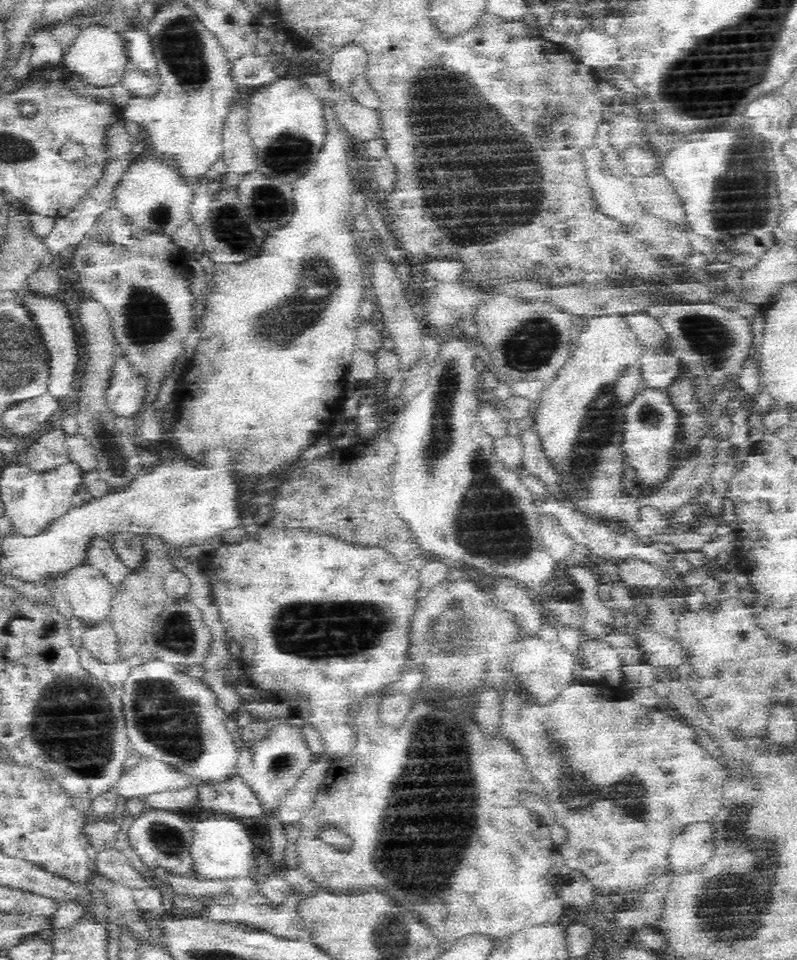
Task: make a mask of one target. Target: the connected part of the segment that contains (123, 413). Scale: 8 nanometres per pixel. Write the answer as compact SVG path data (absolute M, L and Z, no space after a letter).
M118 354L105 390L105 405L117 417L136 416L145 402L144 383L128 361Z

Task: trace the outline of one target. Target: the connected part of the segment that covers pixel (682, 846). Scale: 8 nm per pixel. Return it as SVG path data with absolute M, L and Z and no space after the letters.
M712 822L688 824L672 842L670 866L674 868L674 874L682 874L686 868L708 862L714 854L714 834Z

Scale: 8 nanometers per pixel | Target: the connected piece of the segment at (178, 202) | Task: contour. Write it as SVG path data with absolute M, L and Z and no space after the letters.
M146 153L146 157L139 158L128 168L115 186L114 207L122 210L135 226L151 230L151 233L172 236L176 229L191 219L190 206L194 200L194 187L178 174L177 167L164 155Z

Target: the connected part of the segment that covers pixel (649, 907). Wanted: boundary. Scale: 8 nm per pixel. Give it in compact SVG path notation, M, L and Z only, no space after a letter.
M666 870L664 875L650 882L638 898L635 896L626 906L617 908L614 912L615 926L633 931L641 926L658 928L673 879L672 872Z

